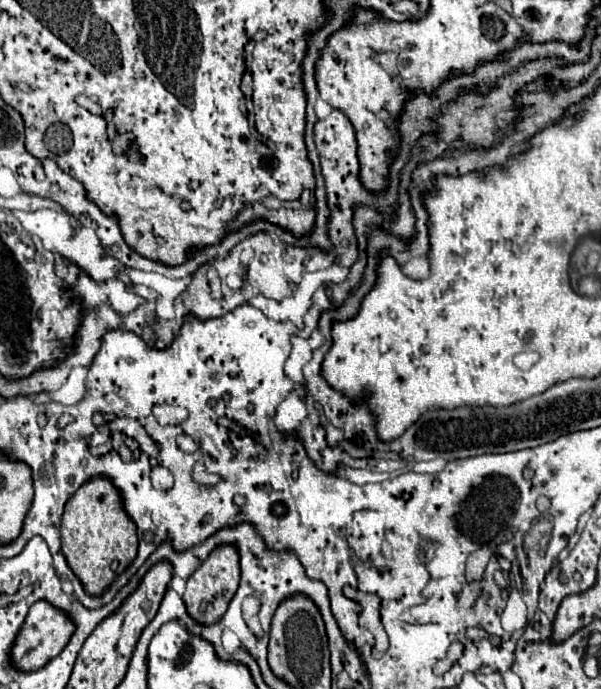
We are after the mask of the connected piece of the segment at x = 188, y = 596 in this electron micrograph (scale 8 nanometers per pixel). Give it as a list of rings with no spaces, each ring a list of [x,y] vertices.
[[[231,546],[215,548],[209,554],[209,558],[187,580],[187,590],[183,594],[183,602],[187,606],[189,616],[203,626],[217,624],[223,618],[223,614],[227,612],[229,602],[233,600],[233,596],[237,592],[237,586],[239,586],[239,556],[237,556],[237,550],[231,548]]]

